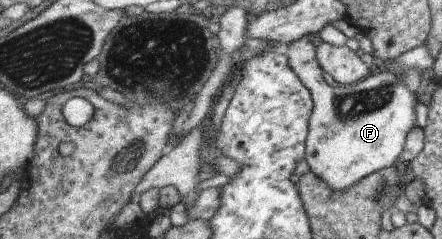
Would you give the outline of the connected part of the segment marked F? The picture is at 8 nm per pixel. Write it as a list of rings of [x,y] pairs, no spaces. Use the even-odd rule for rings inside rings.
[[[308,36],[289,42],[286,55],[291,68],[314,94],[314,114],[310,118],[306,159],[311,172],[334,192],[345,193],[358,184],[359,180],[361,181],[382,169],[392,167],[404,148],[406,134],[415,126],[414,103],[419,101],[416,98],[416,91],[412,90],[411,86],[398,74],[389,72],[380,74],[374,72],[351,85],[329,86],[322,77],[315,46]]]

